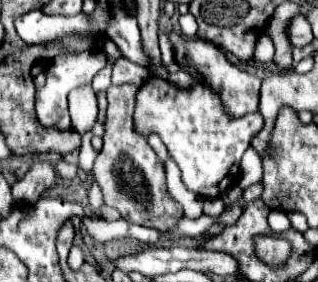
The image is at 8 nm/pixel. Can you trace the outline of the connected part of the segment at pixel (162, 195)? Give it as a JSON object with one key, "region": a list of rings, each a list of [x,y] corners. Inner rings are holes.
{"region":[[[133,84],[111,85],[106,91],[108,116],[104,148],[94,164],[94,178],[102,188],[104,202],[116,208],[132,224],[148,226],[158,232],[172,230],[184,216],[182,206],[166,190],[166,172],[162,160],[150,148],[146,138],[134,130],[134,107],[138,87]]]}

